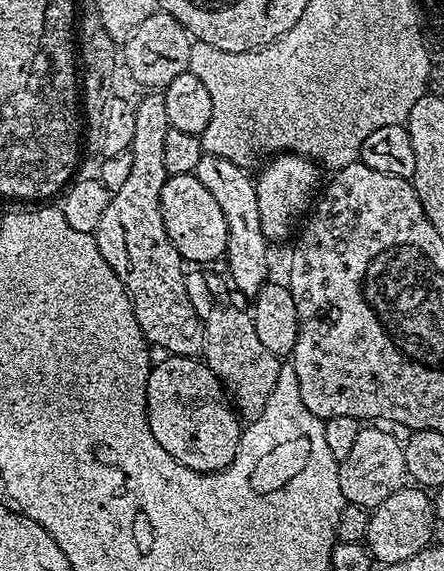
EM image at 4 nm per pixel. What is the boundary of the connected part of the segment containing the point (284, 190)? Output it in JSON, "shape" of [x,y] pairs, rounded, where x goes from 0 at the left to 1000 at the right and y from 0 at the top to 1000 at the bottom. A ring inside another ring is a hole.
{"shape":[[[658,270],[617,271],[599,287],[606,289],[574,308],[579,345],[583,347],[583,389],[592,396],[597,419],[622,424],[622,420],[646,419],[651,412],[658,415],[664,401],[689,384],[691,373],[707,363],[709,338],[716,335],[714,301],[718,303],[718,294],[685,273]]]}

